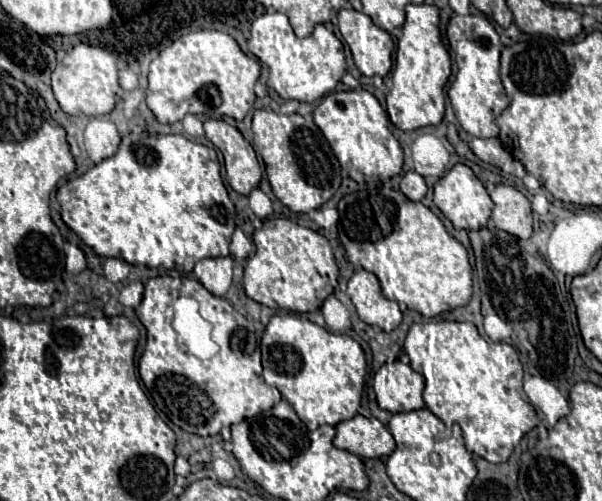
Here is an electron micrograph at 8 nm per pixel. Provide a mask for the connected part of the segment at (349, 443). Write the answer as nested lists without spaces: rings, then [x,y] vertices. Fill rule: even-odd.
[[[364,415],[340,421],[336,425],[334,445],[366,459],[384,457],[396,449],[394,437],[386,429],[386,425],[382,425],[380,421],[376,423],[376,419],[368,419]]]

